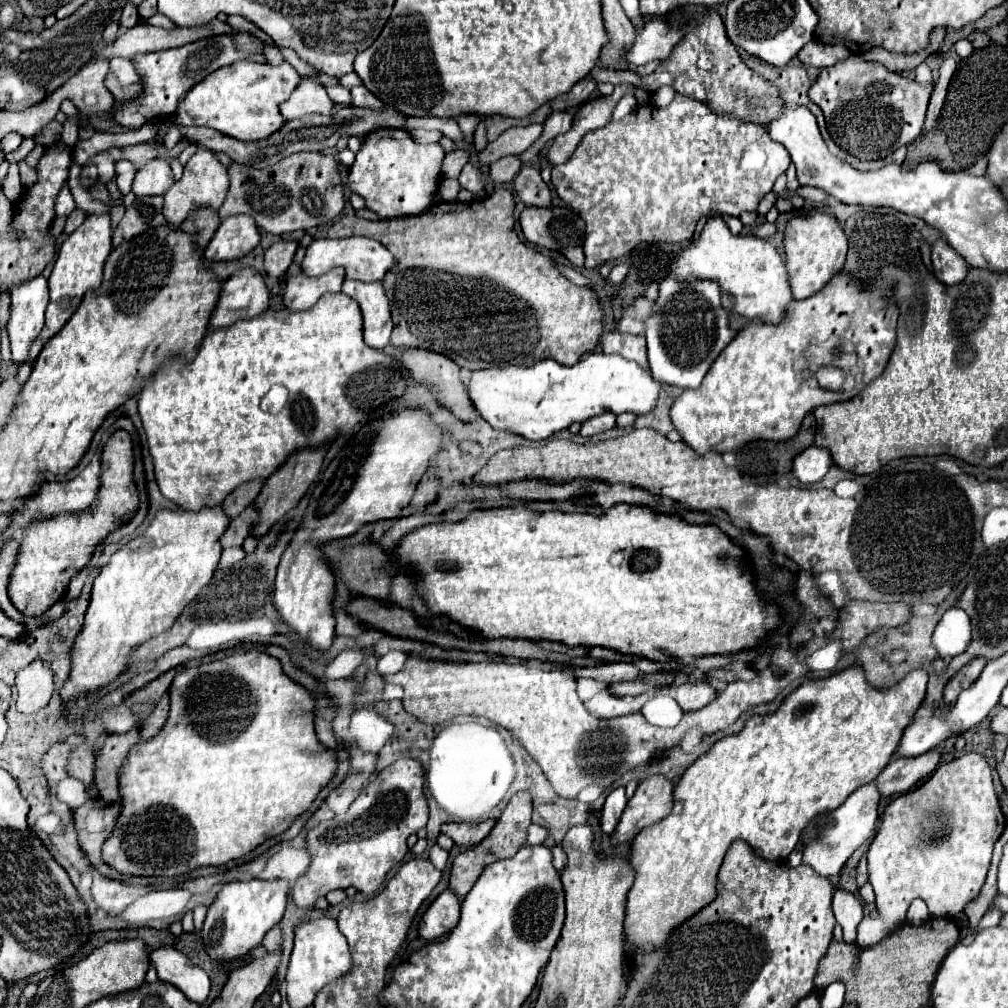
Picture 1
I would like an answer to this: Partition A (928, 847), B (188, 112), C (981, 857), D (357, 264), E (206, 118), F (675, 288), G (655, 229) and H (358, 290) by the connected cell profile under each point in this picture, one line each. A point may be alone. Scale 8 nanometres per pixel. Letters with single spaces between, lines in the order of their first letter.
A C
B E
D
F
G
H

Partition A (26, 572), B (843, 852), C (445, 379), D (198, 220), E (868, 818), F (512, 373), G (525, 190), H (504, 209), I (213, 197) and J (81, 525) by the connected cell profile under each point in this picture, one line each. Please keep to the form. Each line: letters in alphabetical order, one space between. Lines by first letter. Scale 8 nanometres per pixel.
A J
B E
C
D
F
G
H
I

